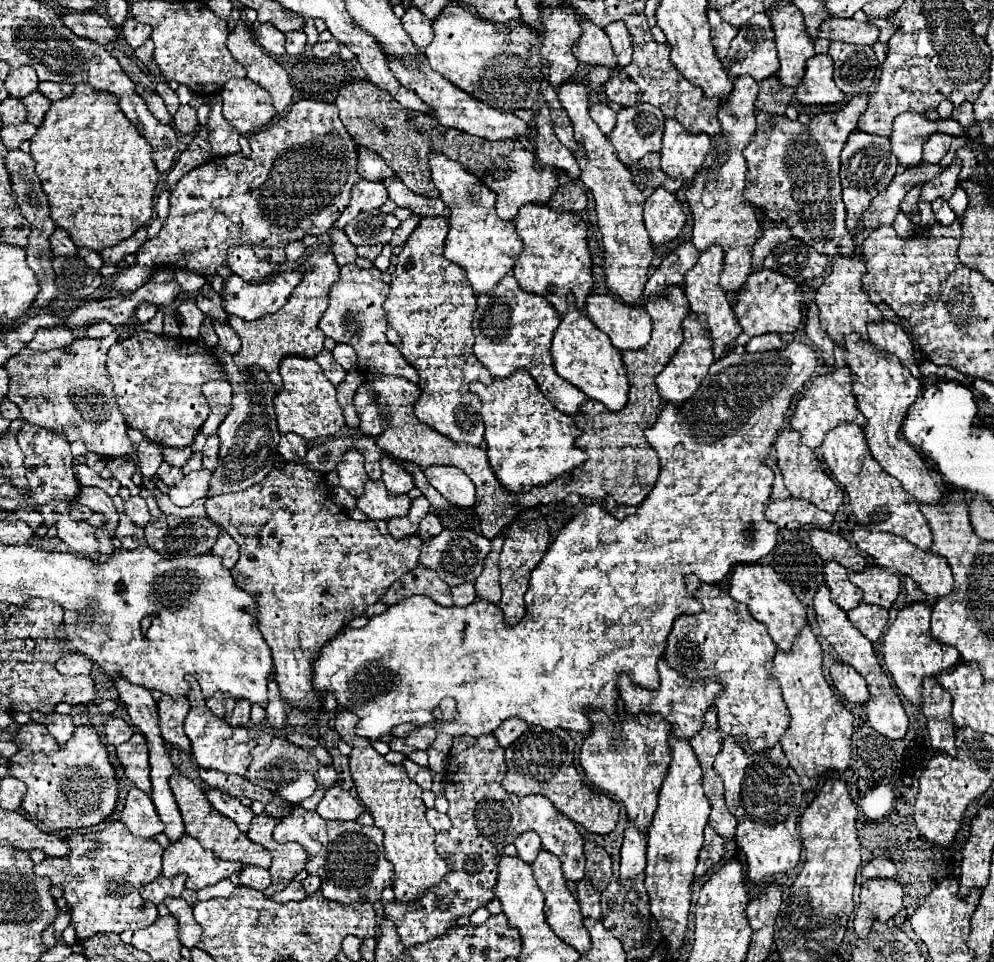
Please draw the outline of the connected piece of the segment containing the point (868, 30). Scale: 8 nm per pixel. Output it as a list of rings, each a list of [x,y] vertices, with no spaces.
[[[827,18],[817,32],[817,38],[865,46],[873,46],[877,42],[877,36],[879,36],[877,26],[869,22],[857,22],[853,18]]]

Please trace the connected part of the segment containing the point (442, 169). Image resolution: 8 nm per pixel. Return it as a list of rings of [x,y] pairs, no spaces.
[[[433,152],[429,156],[431,178],[449,206],[449,234],[445,242],[445,256],[465,268],[467,280],[477,294],[489,292],[505,274],[513,270],[523,242],[515,230],[515,222],[505,222],[495,214],[495,192],[489,190],[481,178],[471,174],[463,164]]]

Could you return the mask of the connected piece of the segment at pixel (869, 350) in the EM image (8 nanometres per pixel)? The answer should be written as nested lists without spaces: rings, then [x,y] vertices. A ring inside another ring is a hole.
[[[855,332],[843,338],[843,352],[845,352],[843,356],[845,364],[851,370],[857,408],[867,418],[867,424],[863,430],[865,430],[867,444],[869,444],[873,458],[881,464],[881,468],[887,474],[895,476],[903,484],[903,488],[909,494],[913,494],[913,498],[921,502],[939,502],[945,496],[945,492],[937,486],[935,478],[925,468],[925,462],[919,456],[919,452],[905,438],[899,438],[901,420],[905,418],[907,408],[917,398],[919,380],[913,378],[905,366],[901,366],[897,356],[881,350],[869,340],[863,340]]]

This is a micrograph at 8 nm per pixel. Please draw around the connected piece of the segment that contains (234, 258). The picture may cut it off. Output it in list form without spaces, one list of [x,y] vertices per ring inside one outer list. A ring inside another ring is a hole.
[[[241,244],[241,246],[231,246],[227,252],[227,264],[229,268],[241,276],[245,282],[259,282],[269,278],[271,274],[275,274],[275,270],[279,268],[277,264],[269,264],[265,260],[259,260],[253,252],[253,248],[249,244]]]

